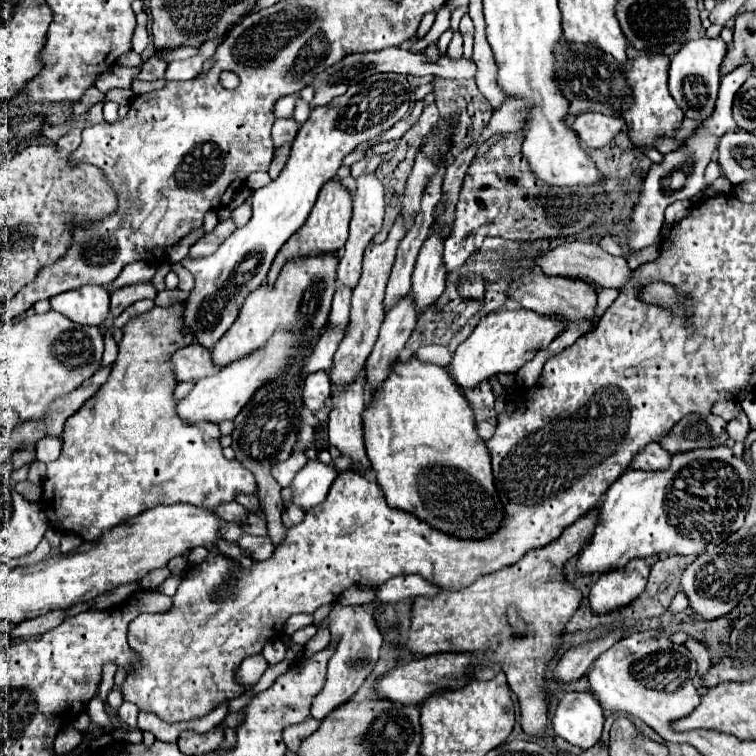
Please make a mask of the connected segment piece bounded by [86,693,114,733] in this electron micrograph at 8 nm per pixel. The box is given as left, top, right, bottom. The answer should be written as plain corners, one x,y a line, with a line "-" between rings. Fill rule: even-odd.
96,693
96,697
90,701
86,713
88,713
88,717
90,717
90,721
92,721
94,725
98,725
100,729
108,729
110,733
114,733
114,729
110,729
110,727
114,727
114,725
112,725
112,721
110,721
110,717
108,717
108,713
106,713
106,709
104,709
104,703
100,701
98,693

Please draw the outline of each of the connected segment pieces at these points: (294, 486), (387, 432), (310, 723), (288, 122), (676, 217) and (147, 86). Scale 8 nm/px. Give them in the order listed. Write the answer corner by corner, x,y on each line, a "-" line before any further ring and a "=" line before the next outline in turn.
308,461
292,479
290,483
290,493
292,505
298,505
302,511
312,509
314,505
322,503
326,499
326,493
336,479
334,467
328,467
320,461
=
416,357
408,363
396,361
390,377
378,387
364,411
364,445
370,465
376,471
378,485
392,509
406,511
458,539
480,541
502,527
504,505
496,493
486,441
476,431
474,411
444,367
422,363
=
308,719
308,721
304,721
304,723
298,723
298,725
290,725
290,727
286,727
286,729
282,731
282,737
284,737
286,747
288,747
290,751
296,753
298,747
300,747
300,741
302,741
304,737
308,737
310,733
314,733
318,725
320,725
320,723
318,723
316,719
=
290,117
290,119
278,119
272,127
272,141
274,141
274,147
280,149
282,145
286,143
292,143
294,137
298,133
298,125
296,121
=
674,201
674,203
666,209
664,223
666,223
666,225
676,225
676,223
680,223
680,221
688,215
690,205
692,205
690,201
=
134,79
134,81
132,81
132,91
134,91
136,95
140,95
140,93
148,93
148,91
160,89
164,83
166,83
164,79
154,81
154,83
148,83
148,81
142,81
142,79

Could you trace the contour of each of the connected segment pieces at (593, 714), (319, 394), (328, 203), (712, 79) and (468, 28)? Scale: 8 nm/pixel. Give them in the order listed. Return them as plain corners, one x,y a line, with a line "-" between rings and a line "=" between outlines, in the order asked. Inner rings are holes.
572,691
560,699
550,721
558,737
580,749
590,749
600,739
604,713
592,693
=
326,371
310,373
304,381
304,405
312,411
322,409
330,399
330,377
=
330,181
322,187
320,195
318,195
318,203
314,205
314,211
310,213
310,219
306,219
306,223
294,233
294,239
288,239
284,243
284,247
278,251
276,259
274,259
274,269
268,271
268,279
266,283
272,285
282,267
286,265
288,259
296,259
296,257
312,257
312,255
326,255
326,253
338,253
348,237
348,223
350,223
350,215
352,215
352,199
348,195
348,191
338,183
338,181
=
702,37
702,39
686,43
686,47
682,47
672,57
668,87
670,87
674,101
682,109
684,117
704,121
714,113
716,95
718,95
718,87
720,87
720,65
722,65
724,55
726,55
726,43
720,37
716,37
716,39
=
464,15
459,24
459,31
463,37
463,57
472,60
474,45
474,25
469,15

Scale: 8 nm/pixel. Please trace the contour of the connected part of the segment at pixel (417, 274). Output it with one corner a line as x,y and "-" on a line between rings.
436,231
430,233
414,265
412,297
414,297
414,307
418,313
432,307
444,291
446,269
442,265
442,243
444,241
438,239

